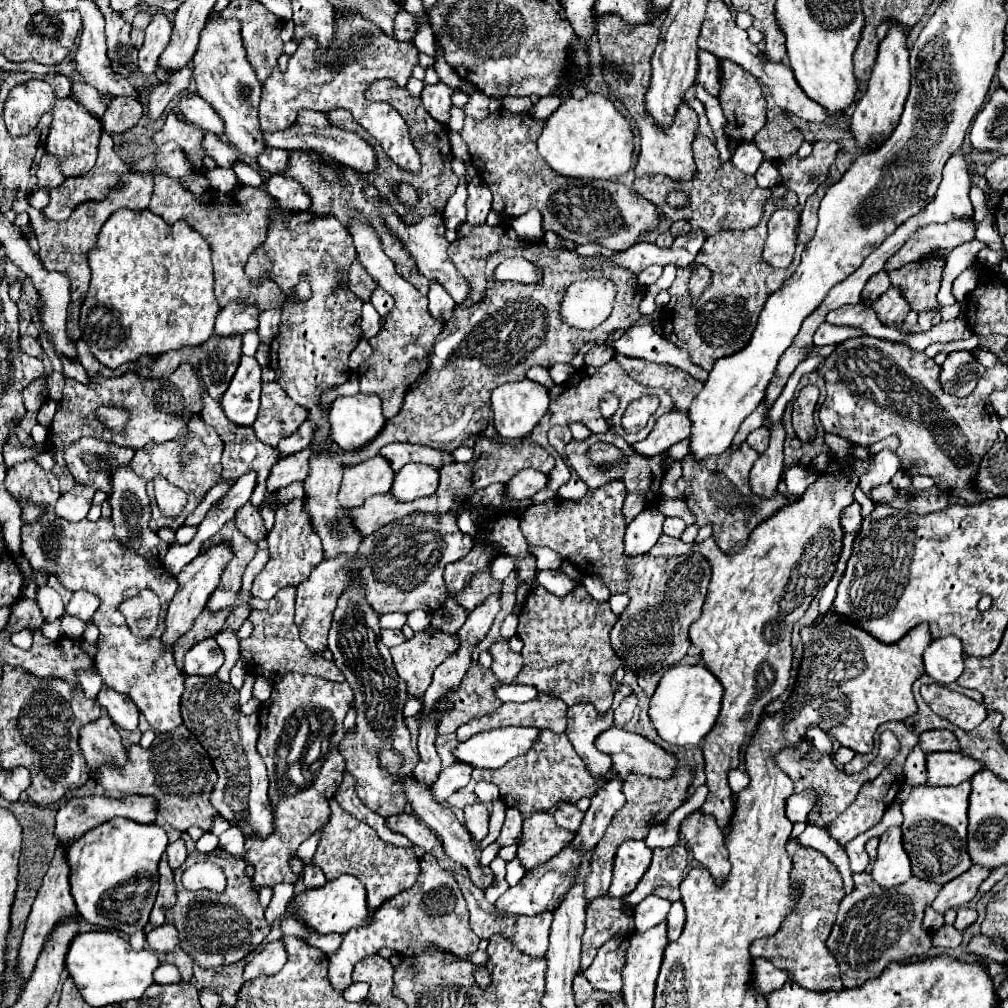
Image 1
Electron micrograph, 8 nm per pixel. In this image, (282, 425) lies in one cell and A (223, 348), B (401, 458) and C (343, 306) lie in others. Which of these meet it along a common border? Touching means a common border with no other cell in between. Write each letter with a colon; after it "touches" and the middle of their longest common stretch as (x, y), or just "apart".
A: apart
B: apart
C: touches (291, 398)

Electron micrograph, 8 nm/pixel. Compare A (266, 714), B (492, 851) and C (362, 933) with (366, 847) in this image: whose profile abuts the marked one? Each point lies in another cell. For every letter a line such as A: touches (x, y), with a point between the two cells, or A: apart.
A: touches (329, 812)
B: apart
C: touches (404, 889)

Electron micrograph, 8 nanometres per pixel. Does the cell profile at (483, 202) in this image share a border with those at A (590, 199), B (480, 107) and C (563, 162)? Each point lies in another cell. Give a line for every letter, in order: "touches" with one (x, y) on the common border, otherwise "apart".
A: touches (488, 188)
B: apart
C: apart

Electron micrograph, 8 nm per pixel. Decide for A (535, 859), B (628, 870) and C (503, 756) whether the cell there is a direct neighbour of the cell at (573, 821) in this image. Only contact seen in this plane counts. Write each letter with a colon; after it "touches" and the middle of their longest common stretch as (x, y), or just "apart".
A: touches (561, 827)
B: apart
C: apart

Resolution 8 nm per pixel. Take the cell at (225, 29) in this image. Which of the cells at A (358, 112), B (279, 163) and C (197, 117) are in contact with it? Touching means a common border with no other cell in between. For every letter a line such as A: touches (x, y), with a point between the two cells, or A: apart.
A: touches (257, 111)
B: touches (261, 154)
C: touches (214, 110)

